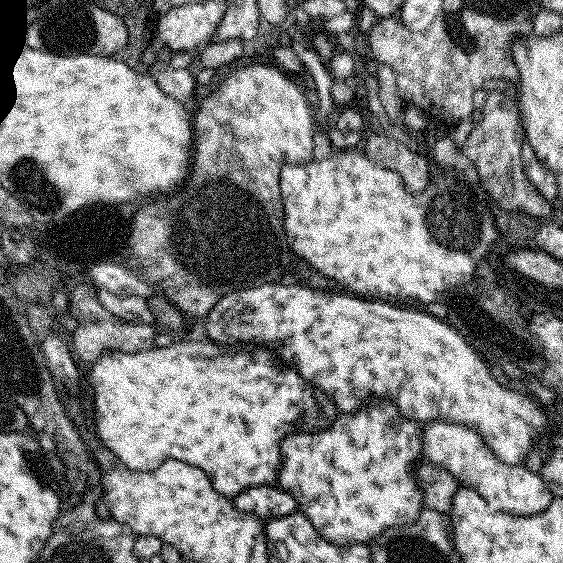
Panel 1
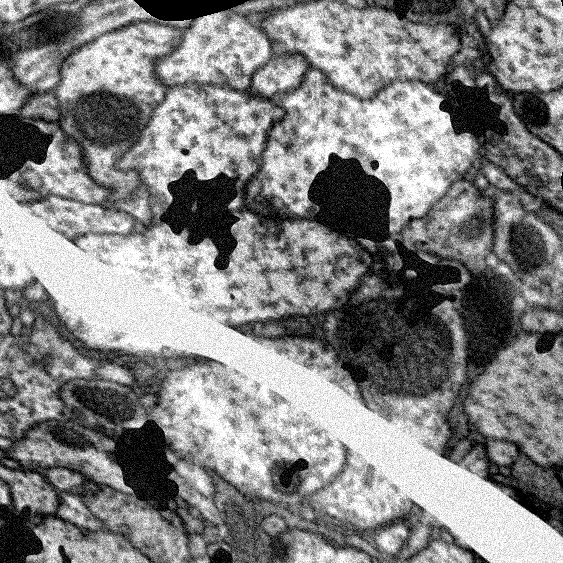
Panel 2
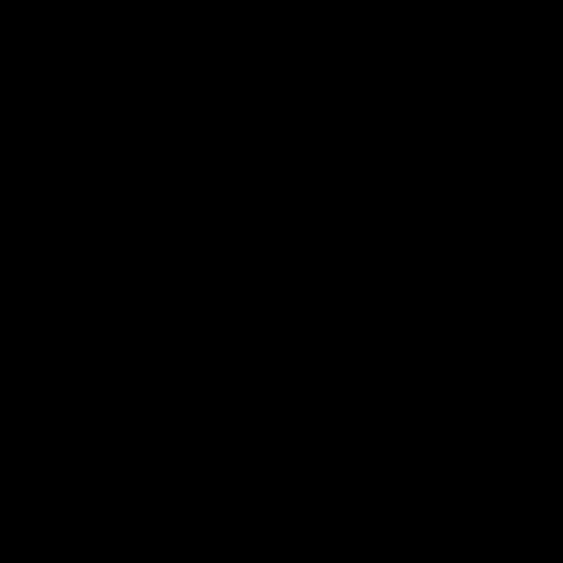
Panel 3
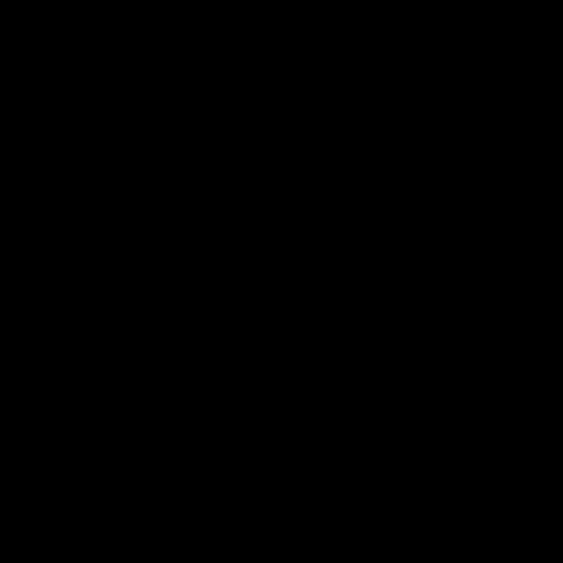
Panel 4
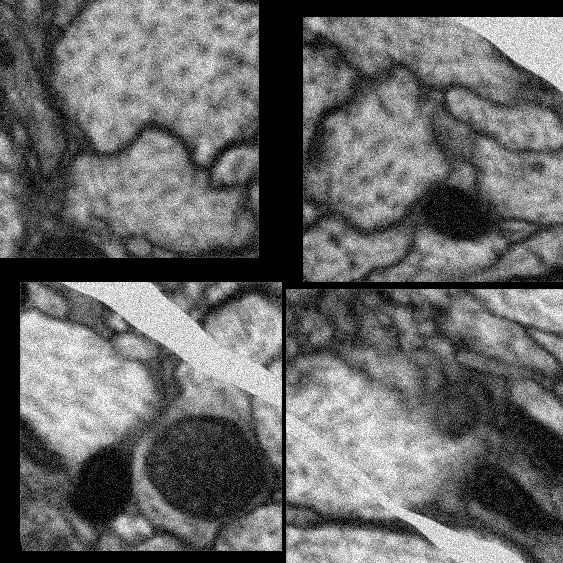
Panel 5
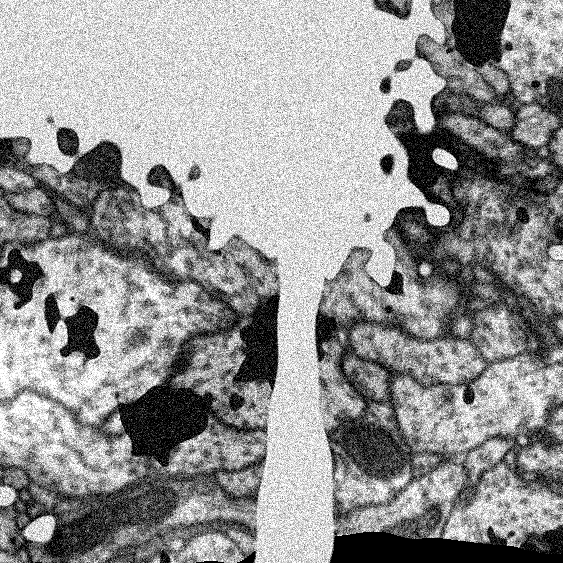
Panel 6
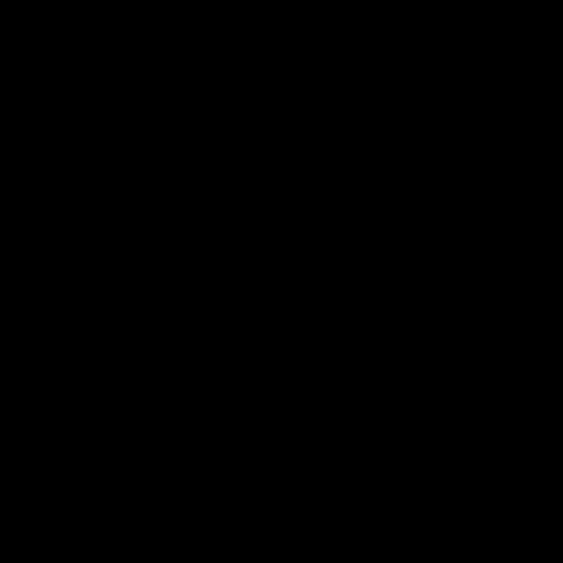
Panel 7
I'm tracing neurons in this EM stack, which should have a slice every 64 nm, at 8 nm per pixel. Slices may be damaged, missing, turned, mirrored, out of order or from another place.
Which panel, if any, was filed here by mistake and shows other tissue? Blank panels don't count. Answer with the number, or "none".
none

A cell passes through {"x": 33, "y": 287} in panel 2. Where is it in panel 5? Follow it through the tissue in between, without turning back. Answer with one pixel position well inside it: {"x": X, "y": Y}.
{"x": 538, "y": 96}

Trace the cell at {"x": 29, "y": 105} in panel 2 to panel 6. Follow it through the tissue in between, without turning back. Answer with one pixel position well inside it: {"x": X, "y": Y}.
{"x": 422, "y": 465}

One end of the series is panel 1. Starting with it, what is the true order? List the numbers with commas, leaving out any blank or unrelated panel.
1, 6, 5, 2

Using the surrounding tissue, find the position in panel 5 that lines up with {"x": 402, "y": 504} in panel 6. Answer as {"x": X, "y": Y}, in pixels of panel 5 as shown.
{"x": 508, "y": 263}

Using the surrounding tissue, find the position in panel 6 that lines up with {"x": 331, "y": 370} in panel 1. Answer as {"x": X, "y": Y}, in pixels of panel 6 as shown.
{"x": 227, "y": 280}

